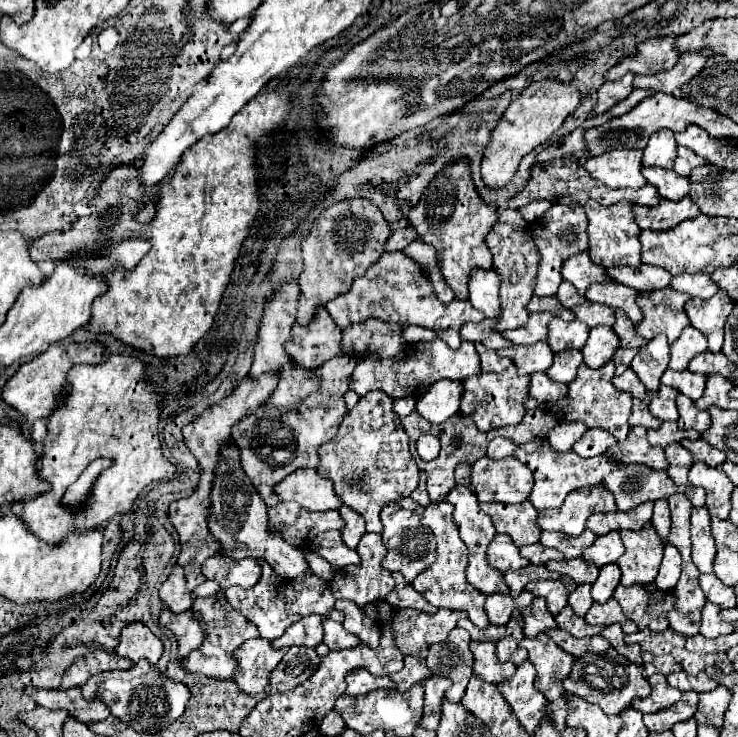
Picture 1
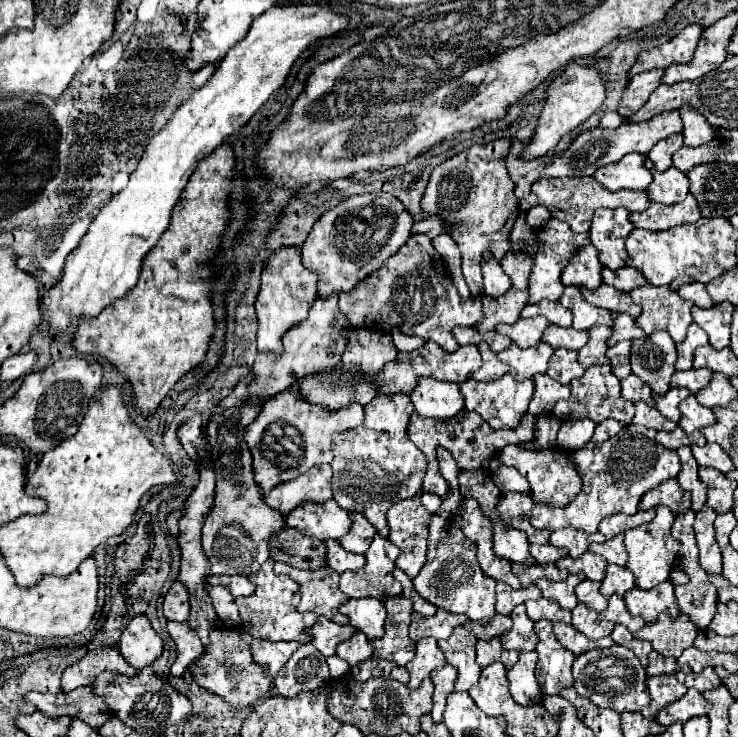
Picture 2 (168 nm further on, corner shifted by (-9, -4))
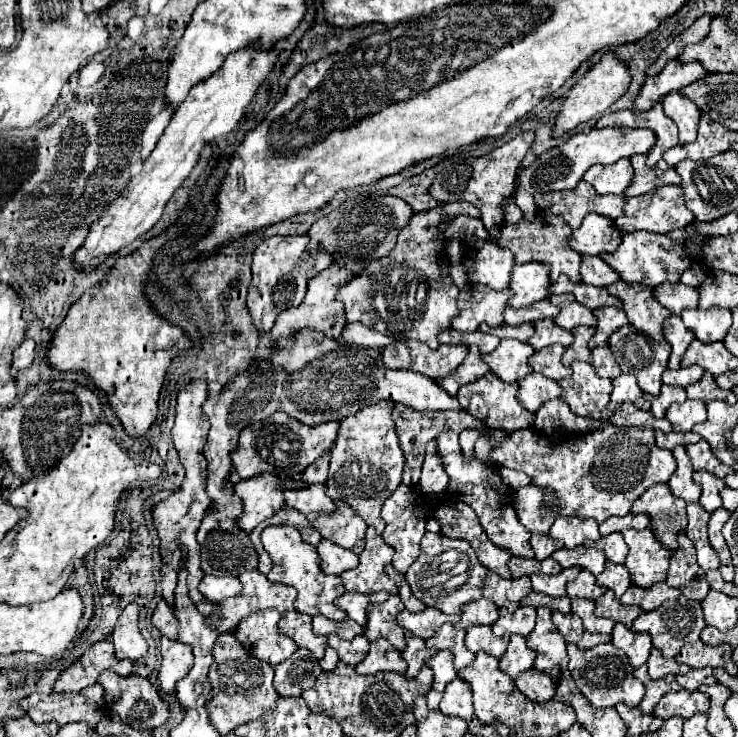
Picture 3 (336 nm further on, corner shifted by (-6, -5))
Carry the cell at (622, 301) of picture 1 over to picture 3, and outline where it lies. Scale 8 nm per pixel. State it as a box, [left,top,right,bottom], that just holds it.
[573,284,623,308]

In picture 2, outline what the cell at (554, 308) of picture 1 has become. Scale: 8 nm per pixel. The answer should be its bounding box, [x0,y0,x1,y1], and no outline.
[520,301,572,327]

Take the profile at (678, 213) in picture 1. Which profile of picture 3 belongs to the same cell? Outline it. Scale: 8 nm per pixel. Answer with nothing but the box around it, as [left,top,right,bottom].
[615,186,693,232]

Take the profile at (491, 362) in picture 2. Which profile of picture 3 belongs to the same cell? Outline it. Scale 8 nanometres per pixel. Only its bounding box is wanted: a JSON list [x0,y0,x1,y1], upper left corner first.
[437,346,491,396]

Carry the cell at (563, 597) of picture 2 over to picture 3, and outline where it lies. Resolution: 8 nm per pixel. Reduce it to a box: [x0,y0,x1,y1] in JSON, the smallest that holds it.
[531,568,581,598]

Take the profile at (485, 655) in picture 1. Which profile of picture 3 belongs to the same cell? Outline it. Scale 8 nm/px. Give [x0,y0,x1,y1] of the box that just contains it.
[465,626,493,654]

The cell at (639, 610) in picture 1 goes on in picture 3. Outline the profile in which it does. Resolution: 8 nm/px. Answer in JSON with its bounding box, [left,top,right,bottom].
[621,582,679,612]

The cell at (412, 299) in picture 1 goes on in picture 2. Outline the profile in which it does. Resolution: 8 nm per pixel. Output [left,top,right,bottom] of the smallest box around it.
[340,233,482,351]

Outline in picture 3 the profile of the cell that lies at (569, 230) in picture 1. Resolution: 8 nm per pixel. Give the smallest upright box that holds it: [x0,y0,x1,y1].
[509,262,551,308]

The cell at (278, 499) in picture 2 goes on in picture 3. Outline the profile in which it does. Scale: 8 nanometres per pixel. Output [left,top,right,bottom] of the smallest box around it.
[235,474,309,532]

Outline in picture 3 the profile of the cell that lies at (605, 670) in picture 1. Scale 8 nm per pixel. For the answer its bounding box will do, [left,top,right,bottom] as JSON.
[567,642,645,708]

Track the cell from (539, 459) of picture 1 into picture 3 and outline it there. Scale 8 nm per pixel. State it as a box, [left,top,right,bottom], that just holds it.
[631,484,687,552]

